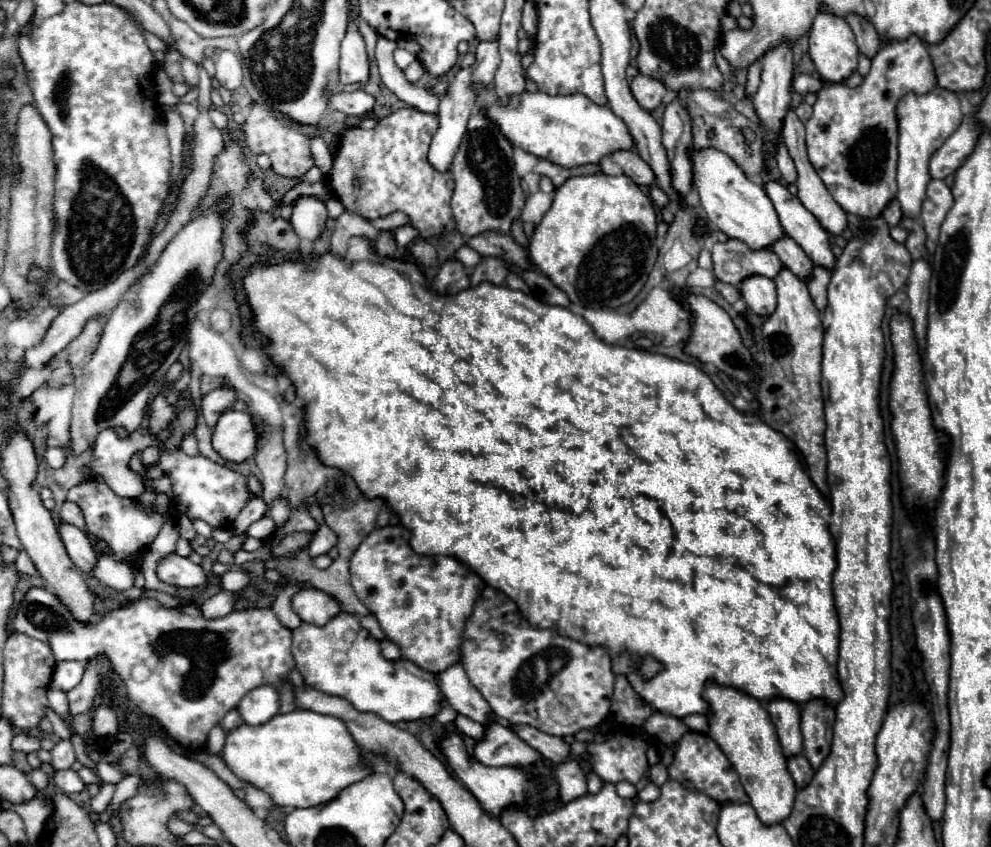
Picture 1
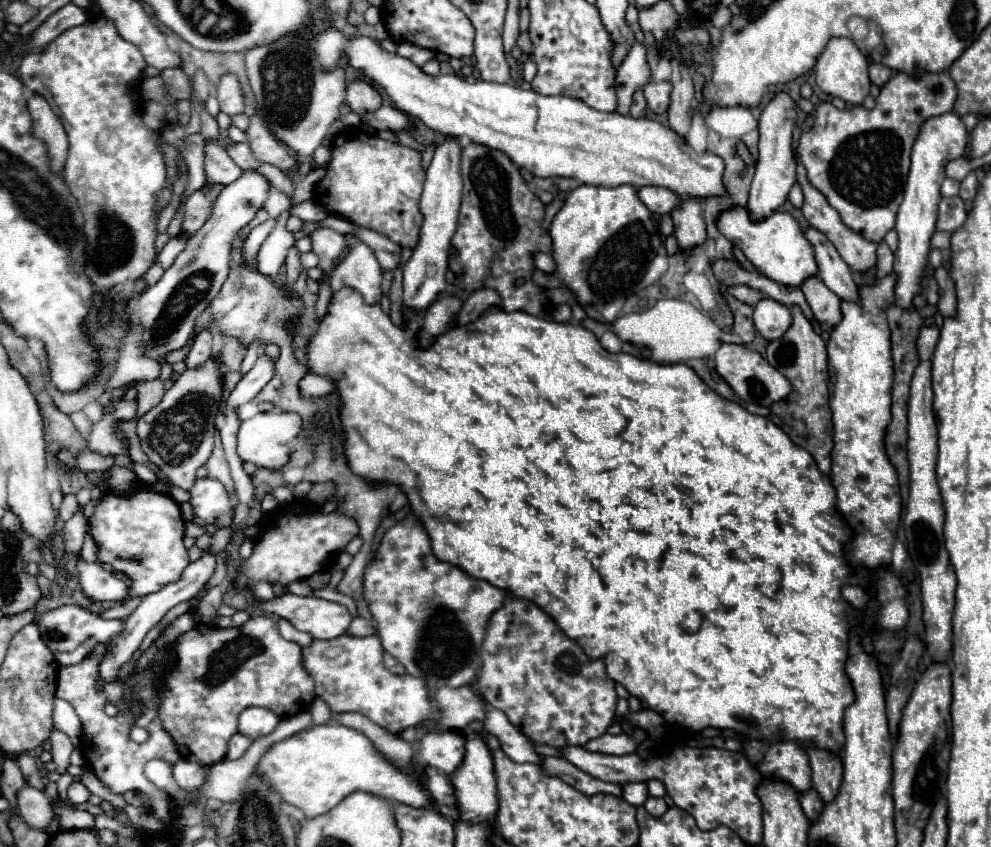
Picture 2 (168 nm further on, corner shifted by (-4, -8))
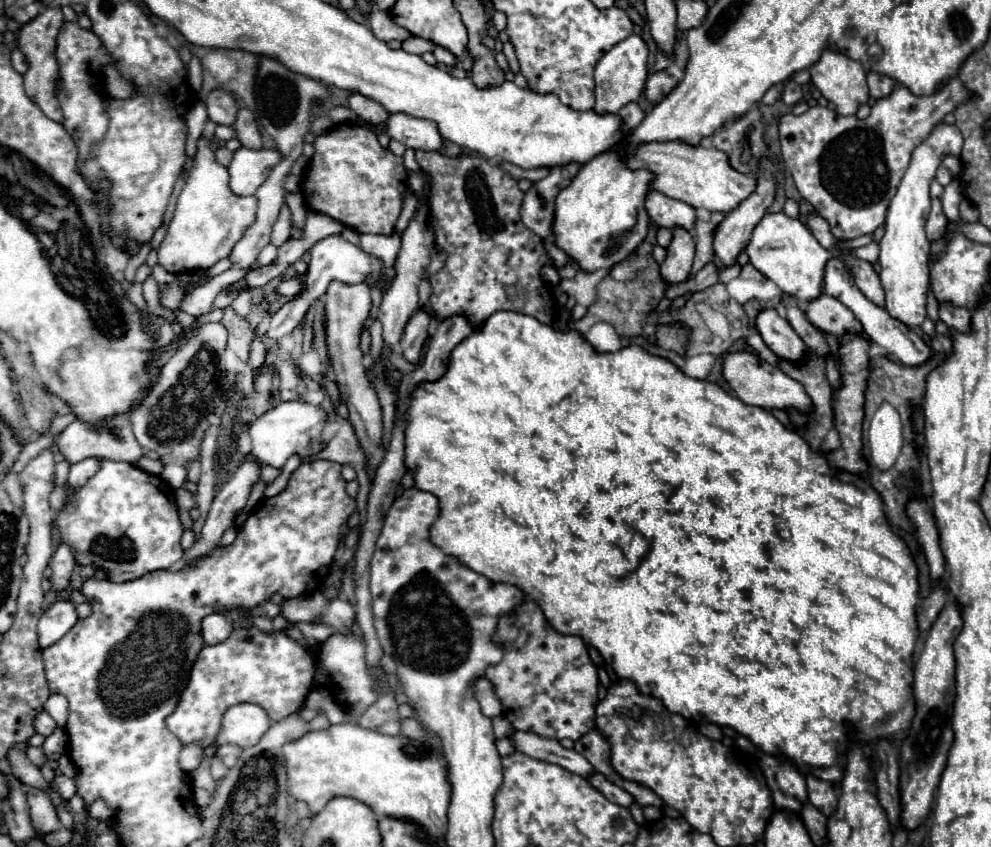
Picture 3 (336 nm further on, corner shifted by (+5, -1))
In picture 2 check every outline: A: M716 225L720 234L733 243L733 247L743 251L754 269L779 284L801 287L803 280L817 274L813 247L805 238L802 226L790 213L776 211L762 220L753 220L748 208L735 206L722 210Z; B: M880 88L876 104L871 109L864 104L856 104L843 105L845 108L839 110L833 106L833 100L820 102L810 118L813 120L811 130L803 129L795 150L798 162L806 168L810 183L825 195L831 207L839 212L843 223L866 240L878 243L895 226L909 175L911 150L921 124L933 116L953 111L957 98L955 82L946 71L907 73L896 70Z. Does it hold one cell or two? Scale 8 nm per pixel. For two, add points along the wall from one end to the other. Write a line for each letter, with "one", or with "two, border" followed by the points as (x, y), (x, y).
A: one
B: one

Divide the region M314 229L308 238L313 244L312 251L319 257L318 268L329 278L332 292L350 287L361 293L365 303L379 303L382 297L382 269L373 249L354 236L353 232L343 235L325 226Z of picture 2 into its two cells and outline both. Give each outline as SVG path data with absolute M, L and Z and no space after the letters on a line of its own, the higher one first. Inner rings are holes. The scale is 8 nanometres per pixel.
M325 226L314 229L308 238L313 244L312 251L319 257L318 268L328 277L337 261L346 253L346 235Z
M354 233L346 235L346 253L328 276L332 292L350 287L360 292L365 303L379 303L382 297L382 269L375 252Z

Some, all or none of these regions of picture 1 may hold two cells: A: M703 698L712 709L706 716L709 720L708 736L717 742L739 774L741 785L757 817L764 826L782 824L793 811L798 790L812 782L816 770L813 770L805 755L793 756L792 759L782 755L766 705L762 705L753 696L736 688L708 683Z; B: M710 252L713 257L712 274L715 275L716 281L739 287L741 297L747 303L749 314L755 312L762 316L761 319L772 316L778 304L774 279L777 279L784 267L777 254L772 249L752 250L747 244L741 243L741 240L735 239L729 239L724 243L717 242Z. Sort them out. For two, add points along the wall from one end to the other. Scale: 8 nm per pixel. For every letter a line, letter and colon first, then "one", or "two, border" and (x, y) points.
A: two, border (787, 759), (788, 772), (798, 789)
B: two, border (773, 280), (763, 275), (750, 275), (739, 286)

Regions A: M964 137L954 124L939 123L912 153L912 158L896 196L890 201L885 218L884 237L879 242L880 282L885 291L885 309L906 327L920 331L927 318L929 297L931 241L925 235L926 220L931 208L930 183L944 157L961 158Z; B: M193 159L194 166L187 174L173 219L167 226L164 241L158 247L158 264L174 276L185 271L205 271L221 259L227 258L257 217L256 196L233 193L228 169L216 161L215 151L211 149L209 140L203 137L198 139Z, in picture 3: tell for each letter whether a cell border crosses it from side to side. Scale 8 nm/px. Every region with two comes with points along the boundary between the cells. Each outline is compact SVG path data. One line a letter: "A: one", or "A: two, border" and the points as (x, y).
A: one
B: one

